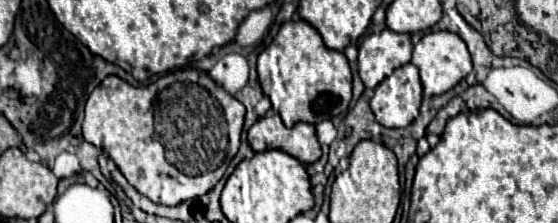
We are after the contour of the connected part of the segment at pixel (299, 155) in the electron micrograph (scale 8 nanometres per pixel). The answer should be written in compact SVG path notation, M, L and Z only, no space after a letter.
M269 113L255 121L247 131L247 141L253 151L281 149L301 163L315 163L321 157L315 127L309 123L295 123L293 127L285 127L277 113Z

